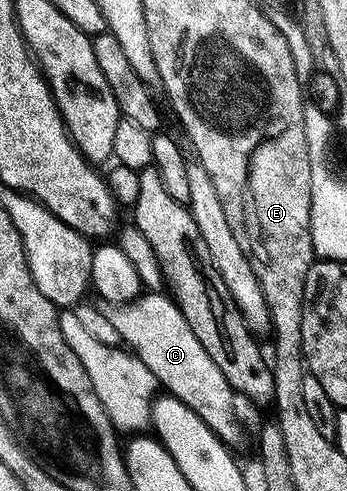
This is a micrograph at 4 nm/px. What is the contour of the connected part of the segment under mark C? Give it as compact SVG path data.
M150 292L132 303L119 303L116 310L122 313L118 325L121 341L154 372L157 383L165 385L171 397L190 407L225 446L238 449L244 440L244 430L236 422L238 396L226 376L222 375L218 364L214 363L202 342L194 335L175 299L162 292Z

